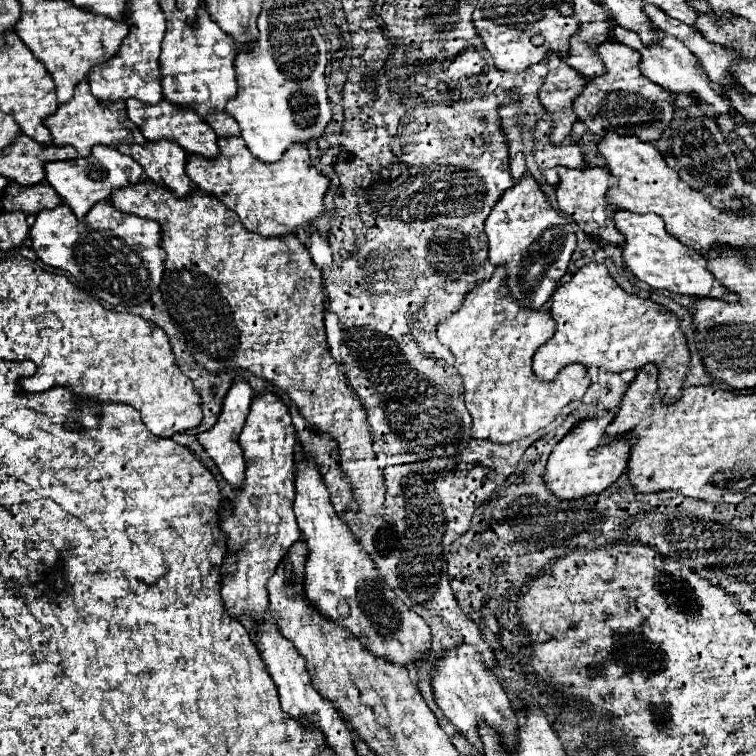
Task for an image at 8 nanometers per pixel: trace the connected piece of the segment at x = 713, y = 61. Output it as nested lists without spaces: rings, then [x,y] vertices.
[[[645,3],[643,5],[643,11],[647,13],[647,17],[663,31],[671,33],[673,37],[677,37],[703,65],[705,73],[709,75],[711,81],[717,81],[721,85],[725,85],[727,89],[731,87],[729,79],[725,77],[731,63],[737,59],[733,53],[729,53],[725,47],[717,45],[717,43],[711,43],[707,41],[707,37],[697,31],[695,27],[689,27],[677,19],[671,19],[665,11],[661,11],[657,5],[651,5],[651,3]]]

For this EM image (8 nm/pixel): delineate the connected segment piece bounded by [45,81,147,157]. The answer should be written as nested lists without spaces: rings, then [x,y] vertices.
[[[81,81],[81,85],[77,85],[77,93],[73,95],[73,101],[59,105],[57,111],[45,121],[45,125],[49,127],[51,135],[53,135],[53,143],[57,147],[63,145],[73,145],[81,157],[89,157],[93,145],[107,145],[107,147],[119,147],[123,143],[127,145],[145,145],[145,137],[141,135],[141,131],[129,121],[127,113],[125,113],[125,105],[97,105],[97,99],[89,93],[89,83]]]

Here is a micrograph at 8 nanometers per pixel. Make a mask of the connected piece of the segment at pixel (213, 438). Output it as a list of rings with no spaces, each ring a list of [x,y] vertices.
[[[237,379],[233,383],[233,387],[229,389],[225,401],[223,401],[223,409],[221,409],[221,415],[219,415],[219,421],[215,423],[213,429],[205,431],[205,433],[199,433],[197,439],[199,443],[203,445],[203,449],[209,453],[209,457],[215,461],[217,469],[221,471],[223,479],[233,487],[233,489],[241,489],[245,485],[245,461],[243,461],[243,451],[241,451],[241,445],[239,445],[239,433],[241,429],[245,427],[245,421],[247,421],[247,415],[249,415],[249,407],[251,407],[251,401],[253,401],[253,389],[249,387],[247,381],[241,381]]]

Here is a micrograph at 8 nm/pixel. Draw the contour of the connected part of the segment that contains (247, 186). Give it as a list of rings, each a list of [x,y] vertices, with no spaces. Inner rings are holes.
[[[221,137],[219,151],[217,159],[189,157],[187,175],[201,191],[235,211],[247,231],[263,237],[283,237],[287,233],[297,233],[299,229],[311,229],[313,221],[323,215],[323,197],[329,179],[317,173],[303,145],[289,147],[285,157],[273,165],[253,159],[241,137]]]

